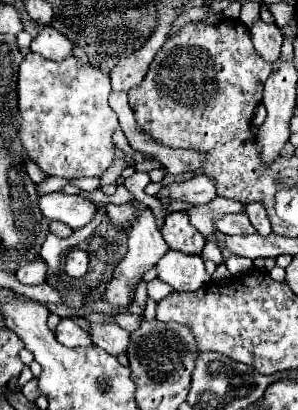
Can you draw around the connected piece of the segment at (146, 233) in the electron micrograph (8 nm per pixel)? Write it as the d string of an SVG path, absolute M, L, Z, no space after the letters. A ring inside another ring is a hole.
M142 210L136 218L136 222L130 226L130 238L128 238L128 254L126 258L116 266L114 274L112 274L112 280L108 284L108 290L106 290L106 300L112 304L112 306L128 306L130 304L130 294L132 290L138 286L140 280L144 280L144 272L148 268L152 268L166 252L170 250L170 246L164 242L160 230L156 228L156 218L152 214L152 210Z

